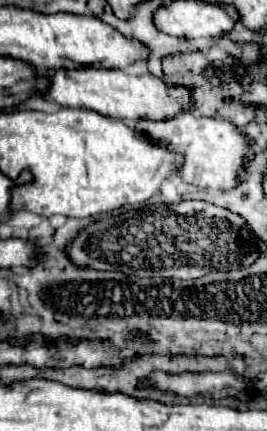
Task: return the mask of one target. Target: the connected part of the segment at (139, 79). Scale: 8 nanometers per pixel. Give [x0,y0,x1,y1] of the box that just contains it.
[46,67,192,123]

